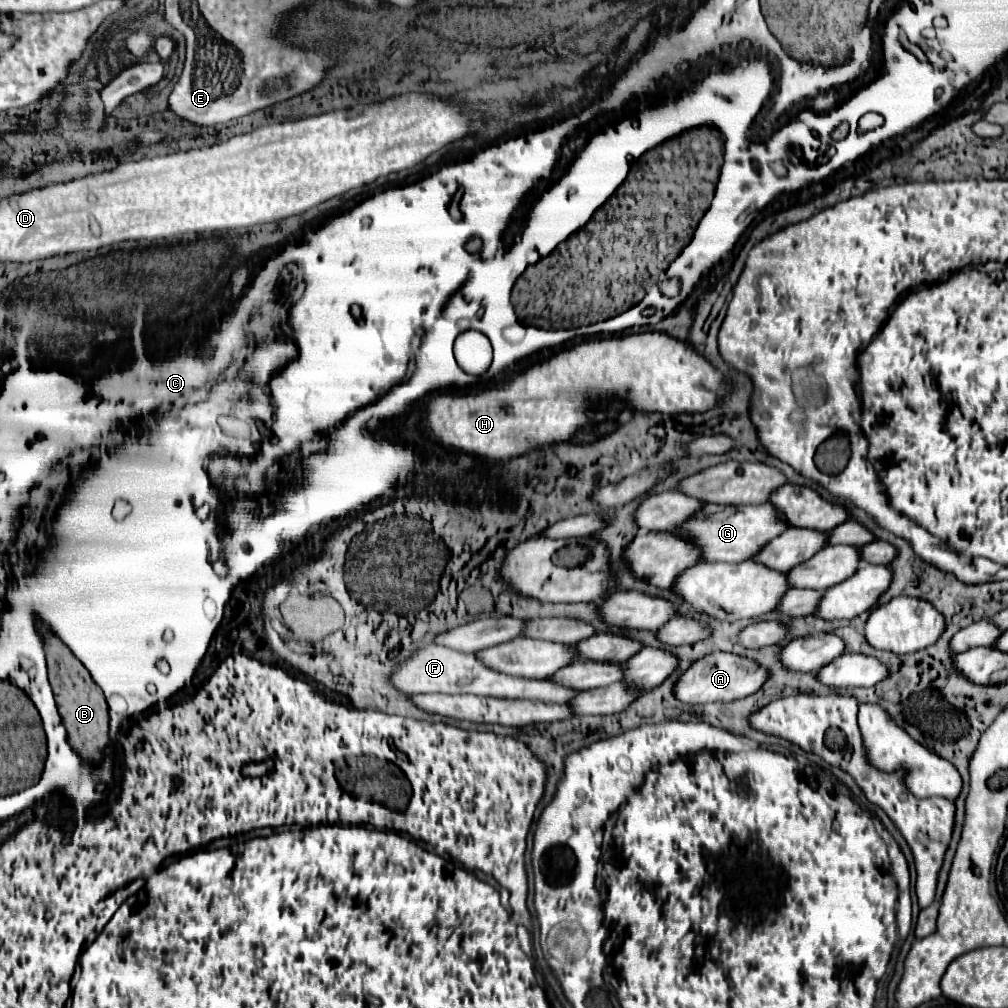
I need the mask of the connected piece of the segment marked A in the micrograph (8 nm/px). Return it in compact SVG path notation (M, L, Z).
M712 653L700 661L696 661L678 681L674 687L674 693L680 701L690 703L690 705L704 705L704 703L714 703L714 701L734 701L748 697L756 693L766 679L770 677L770 671L756 661L732 653Z

